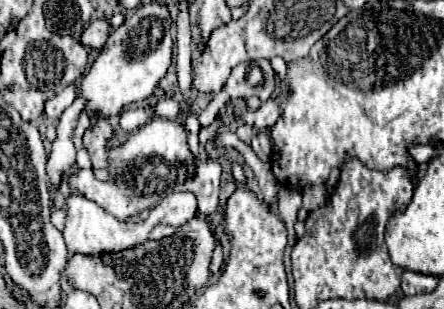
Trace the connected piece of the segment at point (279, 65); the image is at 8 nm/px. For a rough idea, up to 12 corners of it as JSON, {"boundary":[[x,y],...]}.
{"boundary":[[279,56],[270,63],[280,80],[280,90],[287,91],[285,76],[286,62]]}

